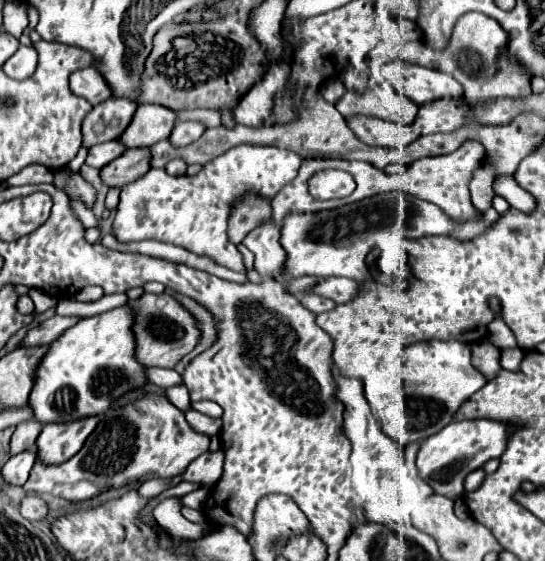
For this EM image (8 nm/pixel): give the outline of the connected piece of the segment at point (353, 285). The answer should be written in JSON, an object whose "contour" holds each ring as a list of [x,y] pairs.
{"contour":[[[323,278],[315,288],[317,294],[331,298],[335,304],[347,304],[351,298],[355,298],[361,290],[361,284],[351,280],[351,278]]]}

